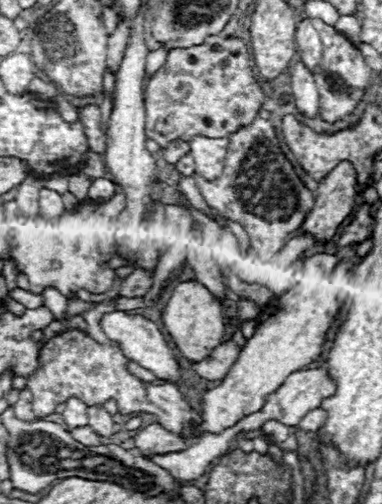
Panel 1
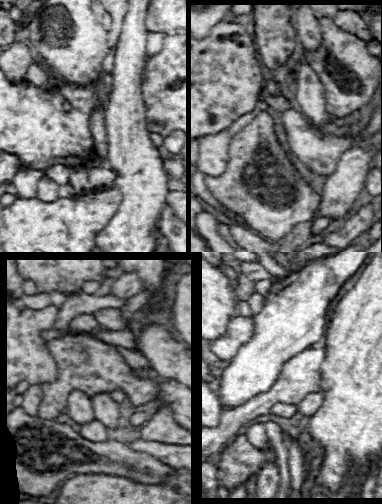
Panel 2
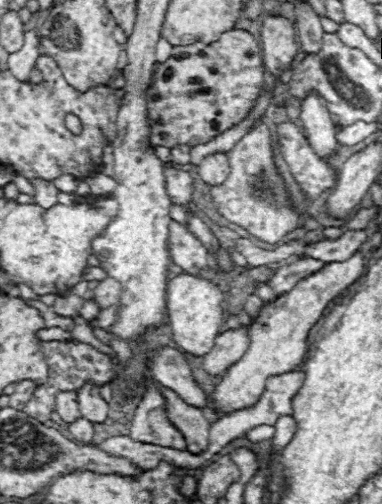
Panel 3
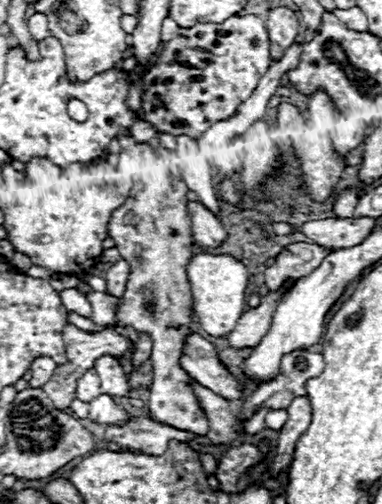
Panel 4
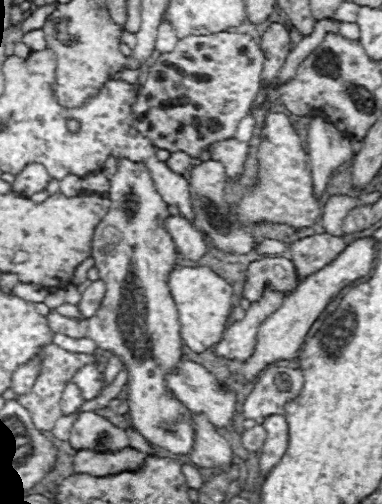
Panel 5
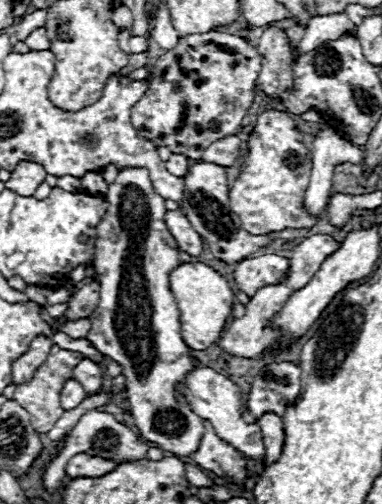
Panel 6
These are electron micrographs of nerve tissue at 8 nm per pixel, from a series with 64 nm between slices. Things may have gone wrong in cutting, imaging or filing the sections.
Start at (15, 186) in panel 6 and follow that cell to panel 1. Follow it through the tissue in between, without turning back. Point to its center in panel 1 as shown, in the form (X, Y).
(51, 204)

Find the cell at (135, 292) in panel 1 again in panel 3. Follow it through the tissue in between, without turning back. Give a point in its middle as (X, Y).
(107, 294)

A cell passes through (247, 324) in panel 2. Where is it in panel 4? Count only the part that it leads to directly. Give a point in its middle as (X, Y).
(252, 327)

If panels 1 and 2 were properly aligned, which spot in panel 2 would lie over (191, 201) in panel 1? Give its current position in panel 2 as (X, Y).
(197, 194)

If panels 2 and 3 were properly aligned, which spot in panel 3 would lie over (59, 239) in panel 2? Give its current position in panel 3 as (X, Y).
(62, 247)

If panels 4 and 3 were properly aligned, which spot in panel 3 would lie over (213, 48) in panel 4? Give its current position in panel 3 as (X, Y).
(208, 62)

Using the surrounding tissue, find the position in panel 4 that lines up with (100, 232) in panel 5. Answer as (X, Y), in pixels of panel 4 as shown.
(119, 215)

